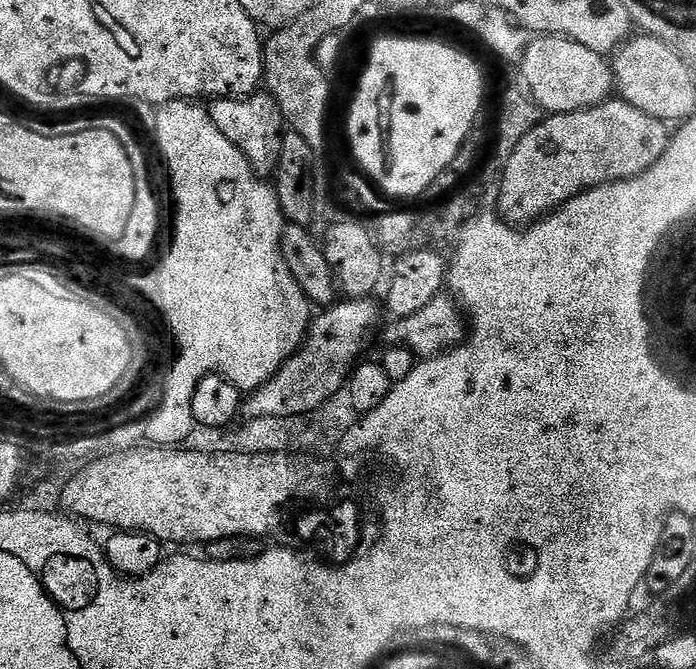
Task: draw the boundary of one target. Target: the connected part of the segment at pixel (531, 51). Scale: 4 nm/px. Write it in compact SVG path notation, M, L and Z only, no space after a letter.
M537 35L524 52L523 66L523 83L526 85L532 99L548 114L577 112L583 108L593 108L596 104L603 104L614 92L611 63L605 57L594 54L594 50L586 50L586 46L568 40L564 36Z

